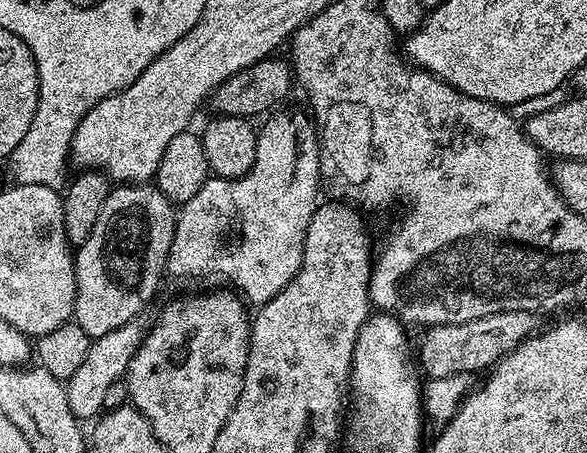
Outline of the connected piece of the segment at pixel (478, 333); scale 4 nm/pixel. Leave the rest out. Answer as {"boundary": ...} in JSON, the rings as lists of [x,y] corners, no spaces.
{"boundary":[[[504,312],[484,316],[480,320],[468,320],[468,324],[452,324],[451,326],[432,326],[425,331],[426,334],[419,342],[416,342],[416,362],[421,373],[427,379],[440,376],[456,376],[457,374],[477,375],[478,370],[489,371],[504,356],[508,356],[527,338],[533,338],[539,333],[539,315],[534,312]]]}

